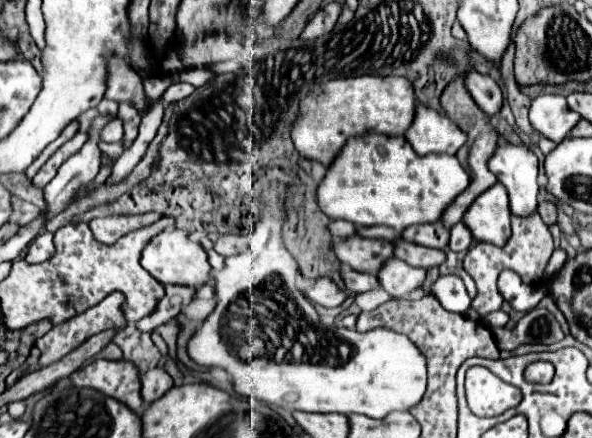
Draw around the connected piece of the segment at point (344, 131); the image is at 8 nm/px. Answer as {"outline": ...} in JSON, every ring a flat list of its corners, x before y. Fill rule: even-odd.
{"outline":[[345,77,317,85,301,101,301,117,293,125,293,143,301,157,329,167,351,137,365,133,383,133,401,137,409,129,417,109,417,97,411,81,405,77]]}

